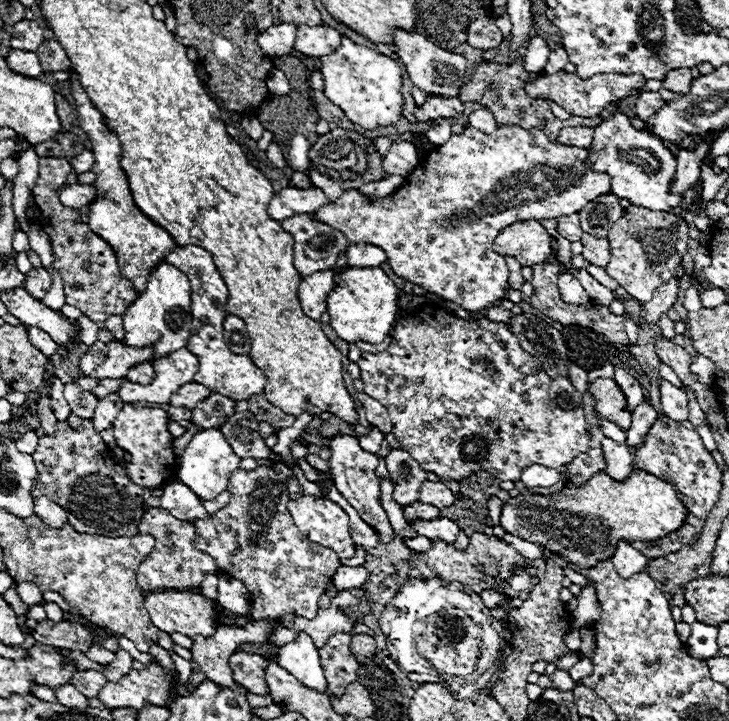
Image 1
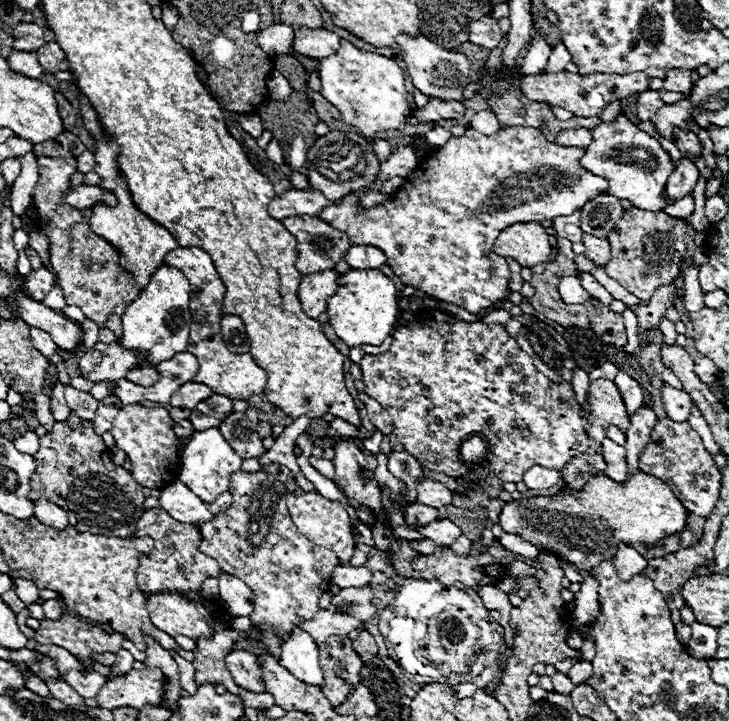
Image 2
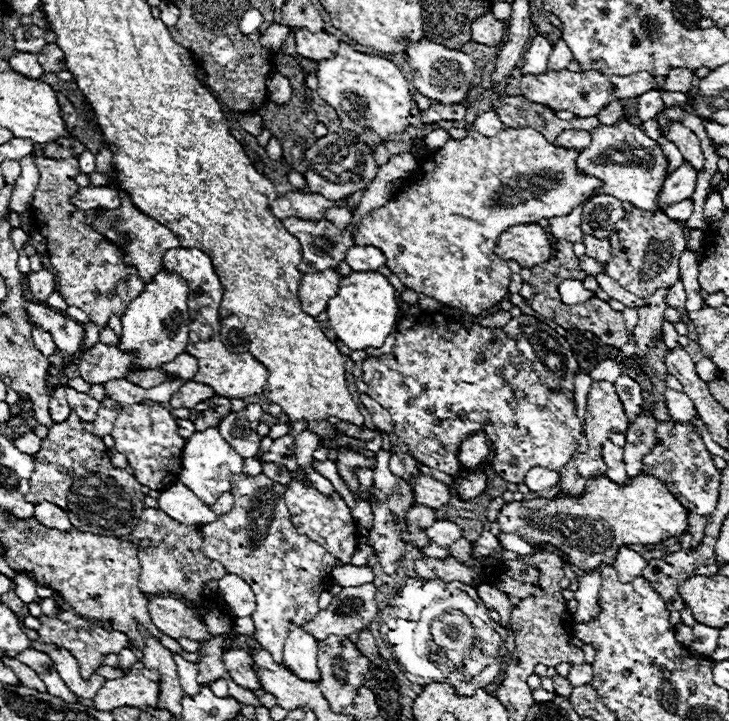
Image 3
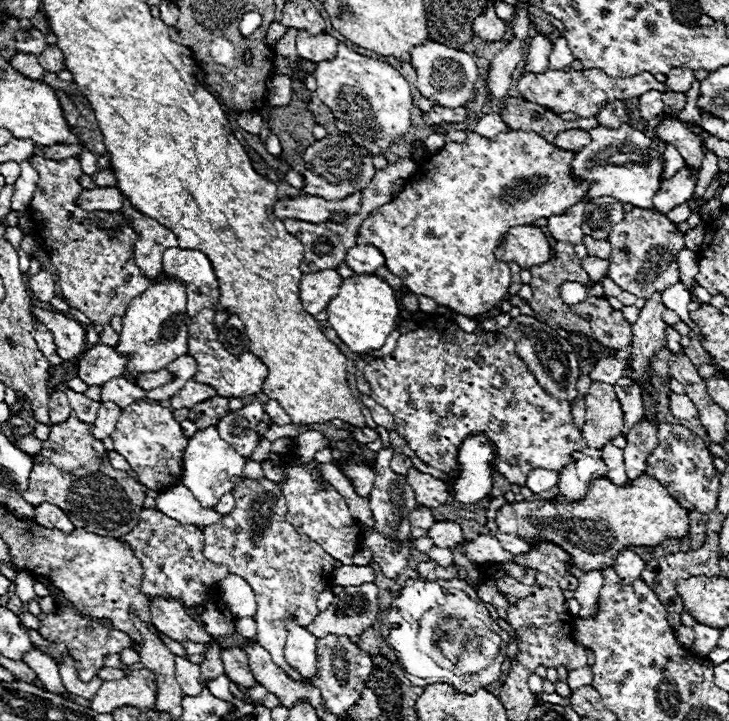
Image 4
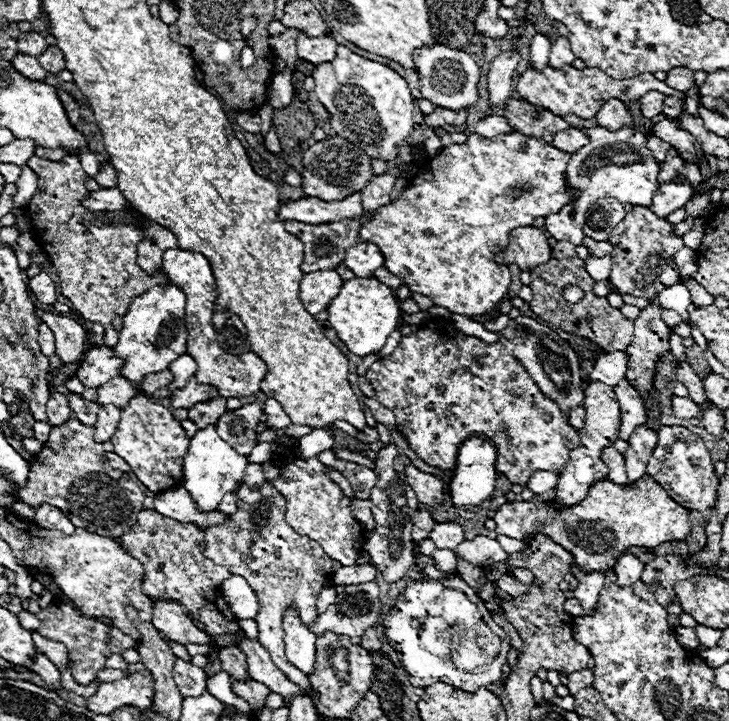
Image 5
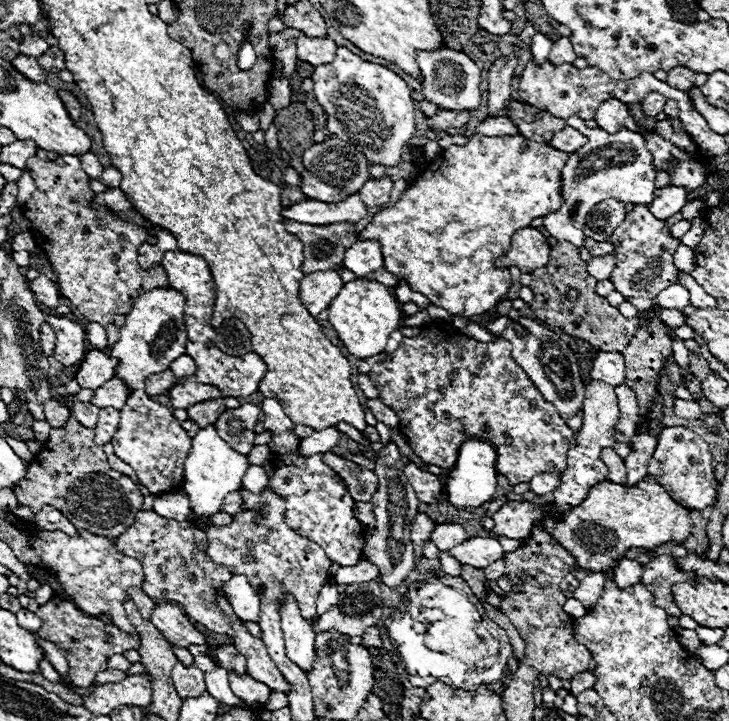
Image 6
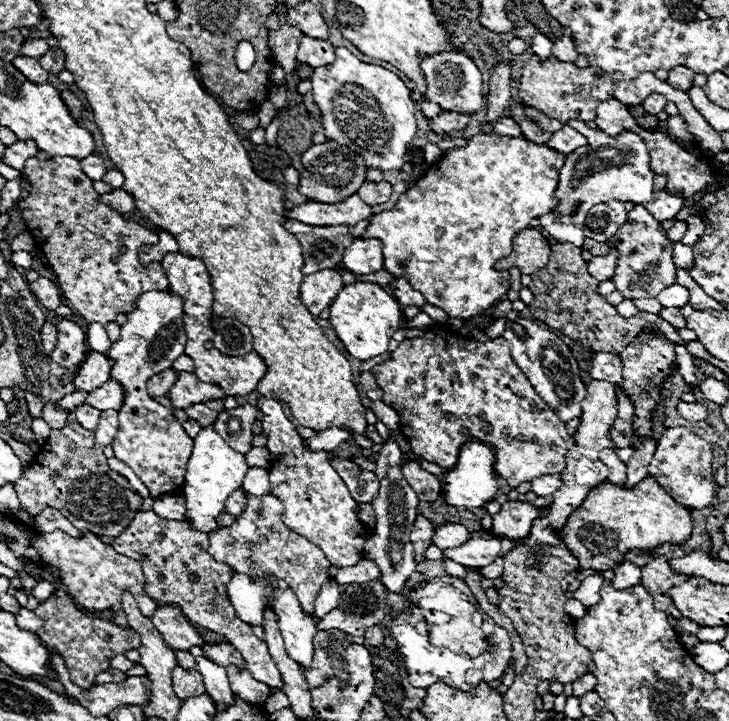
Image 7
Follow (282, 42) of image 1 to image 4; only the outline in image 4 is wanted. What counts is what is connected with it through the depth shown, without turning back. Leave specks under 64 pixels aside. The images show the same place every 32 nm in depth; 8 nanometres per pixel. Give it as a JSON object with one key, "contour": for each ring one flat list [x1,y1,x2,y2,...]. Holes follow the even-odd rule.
{"contour":[[274,22,274,24,268,28,268,32,266,32,266,38,264,38,264,40,266,40,266,46,268,46,268,48,274,48,274,42,280,40,280,38,286,34,286,30,288,30,286,26,282,26,280,22]]}

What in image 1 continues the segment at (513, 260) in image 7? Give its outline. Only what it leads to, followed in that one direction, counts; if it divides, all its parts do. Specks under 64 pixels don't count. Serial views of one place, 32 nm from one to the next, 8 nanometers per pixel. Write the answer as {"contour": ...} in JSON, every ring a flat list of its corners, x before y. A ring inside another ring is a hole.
{"contour":[[538,220,516,222,494,242,494,252,502,256,514,256,522,266,534,266,546,262,552,254,552,236]]}

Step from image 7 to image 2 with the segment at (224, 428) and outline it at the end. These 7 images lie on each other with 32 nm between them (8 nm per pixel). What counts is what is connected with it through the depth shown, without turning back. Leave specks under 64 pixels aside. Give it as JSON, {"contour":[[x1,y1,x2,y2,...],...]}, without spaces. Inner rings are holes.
{"contour":[[248,408,246,412,232,412,218,428,240,458,262,458,266,448,256,432,258,422,258,410]]}

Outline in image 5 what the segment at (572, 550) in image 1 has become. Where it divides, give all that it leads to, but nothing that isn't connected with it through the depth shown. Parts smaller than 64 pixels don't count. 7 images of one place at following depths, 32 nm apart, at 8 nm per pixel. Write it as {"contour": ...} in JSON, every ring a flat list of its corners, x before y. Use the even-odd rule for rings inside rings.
{"contour":[[648,474,634,484,618,486,610,480,598,480,588,490,588,496,570,508,552,506,550,502,508,502,494,514,496,534,506,534,518,540,530,540,536,532,556,540,574,556,574,564,584,572,604,572,616,564,620,552,630,546,654,548,668,540,684,540,690,534,688,510]]}

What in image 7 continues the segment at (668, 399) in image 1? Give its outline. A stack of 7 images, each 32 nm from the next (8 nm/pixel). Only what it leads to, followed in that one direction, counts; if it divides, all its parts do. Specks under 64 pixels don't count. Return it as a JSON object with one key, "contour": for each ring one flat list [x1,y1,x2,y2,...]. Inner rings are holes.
{"contour":[[682,400,676,404,676,412,682,418,686,418,688,422,704,422,710,416,710,412,702,404,698,404,698,402,682,402]]}

